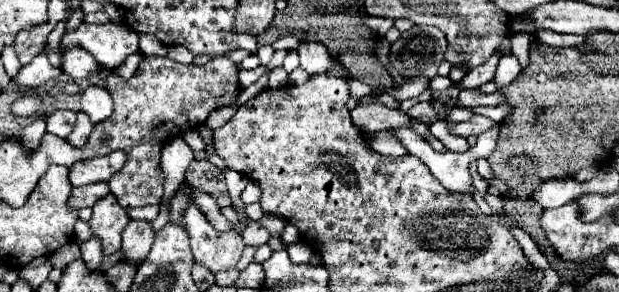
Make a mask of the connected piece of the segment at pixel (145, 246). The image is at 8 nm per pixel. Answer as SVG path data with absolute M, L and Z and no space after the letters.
M130 220L122 234L122 260L130 260L130 264L138 264L146 260L154 242L154 232L148 222Z

